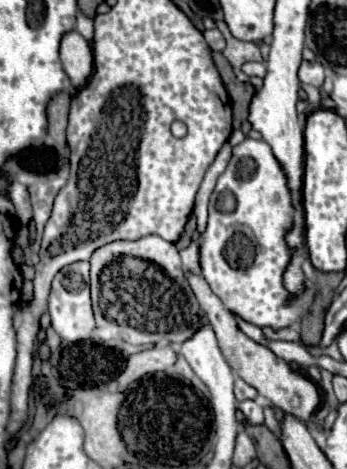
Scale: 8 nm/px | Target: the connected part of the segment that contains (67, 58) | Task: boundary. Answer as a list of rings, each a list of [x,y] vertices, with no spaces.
[[[76,30],[62,36],[60,60],[74,88],[80,88],[92,74],[92,48],[90,42]]]

